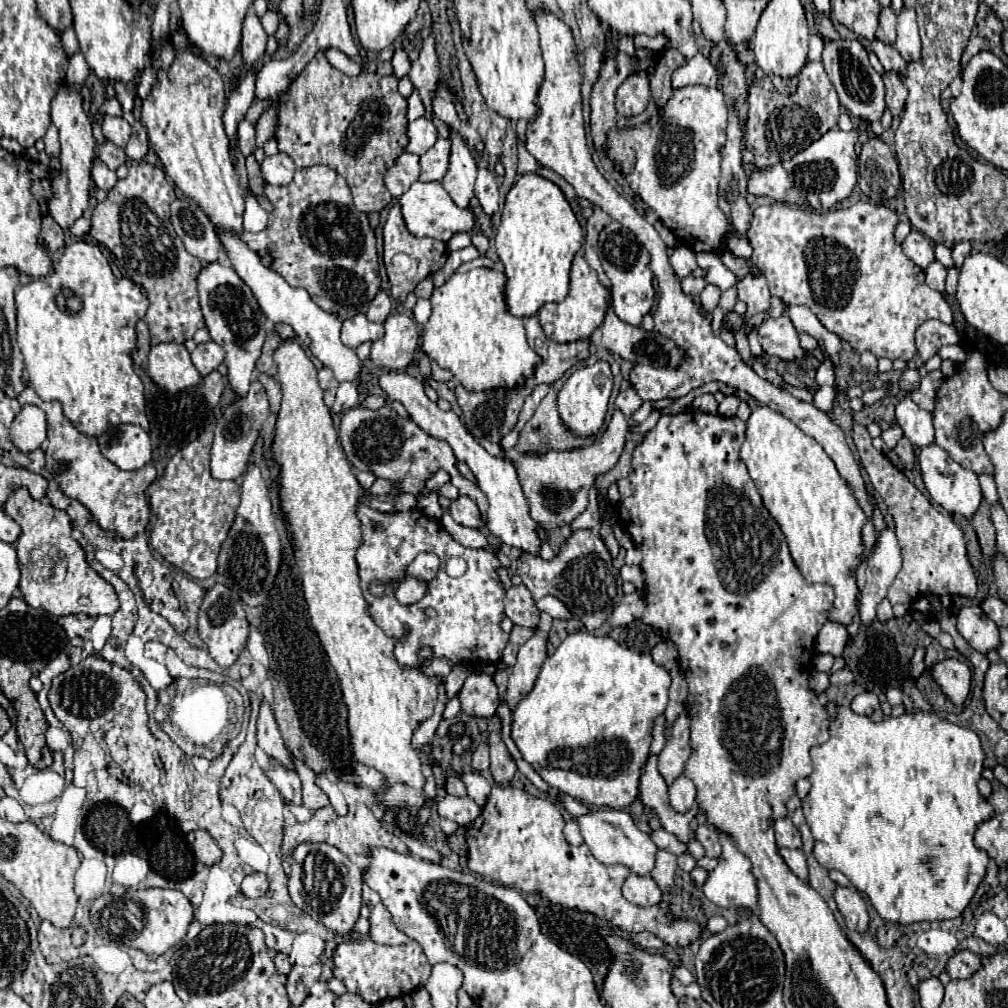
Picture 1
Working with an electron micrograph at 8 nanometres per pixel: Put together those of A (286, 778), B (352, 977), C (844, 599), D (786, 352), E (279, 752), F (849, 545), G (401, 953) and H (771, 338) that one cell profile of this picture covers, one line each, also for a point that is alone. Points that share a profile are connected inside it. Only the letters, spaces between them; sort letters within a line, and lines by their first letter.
A
B G
C F
D H
E

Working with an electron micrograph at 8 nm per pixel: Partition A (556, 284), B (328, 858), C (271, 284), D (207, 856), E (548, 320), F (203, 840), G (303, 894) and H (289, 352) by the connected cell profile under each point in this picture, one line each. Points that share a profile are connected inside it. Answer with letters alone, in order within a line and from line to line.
A
B G
C
D F
E
H

